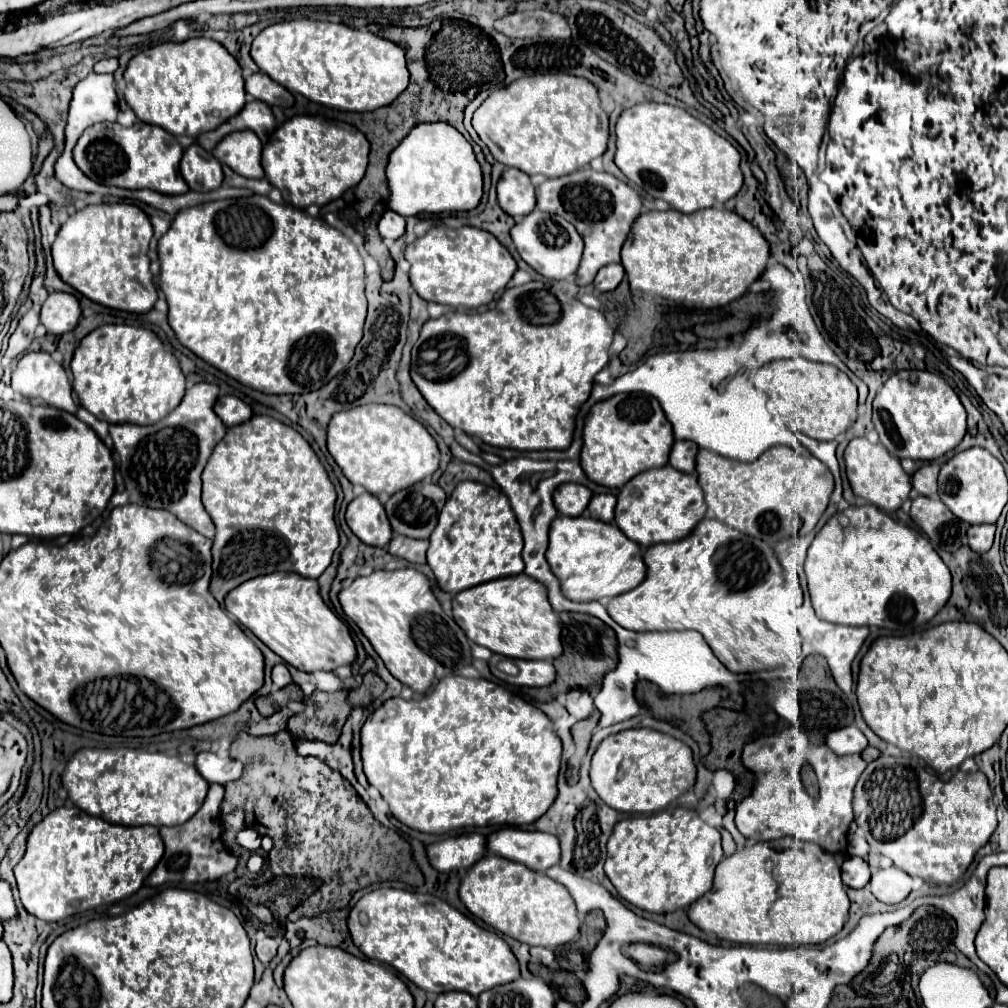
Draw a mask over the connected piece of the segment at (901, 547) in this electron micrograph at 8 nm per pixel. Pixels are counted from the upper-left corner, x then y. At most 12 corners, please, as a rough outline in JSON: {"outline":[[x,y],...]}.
{"outline":[[876,505],[834,513],[804,563],[816,615],[914,633],[952,577]]}

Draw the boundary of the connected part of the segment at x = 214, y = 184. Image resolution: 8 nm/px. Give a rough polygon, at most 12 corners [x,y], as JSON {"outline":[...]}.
{"outline":[[196,141],[180,173],[192,191],[222,185],[222,165]]}

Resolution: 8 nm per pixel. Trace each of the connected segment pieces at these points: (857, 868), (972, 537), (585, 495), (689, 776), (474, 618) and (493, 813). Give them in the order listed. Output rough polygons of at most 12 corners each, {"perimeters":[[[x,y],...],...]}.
{"perimeters":[[[860,857],[842,863],[842,881],[852,889],[870,881],[870,871]],[[970,525],[968,545],[976,553],[992,547],[994,525]],[[562,483],[552,495],[562,515],[578,517],[592,491],[578,483]],[[654,729],[608,735],[590,781],[624,813],[656,813],[696,779],[692,751]],[[524,573],[460,591],[472,643],[516,659],[562,655],[546,589]],[[448,675],[360,731],[368,783],[410,829],[534,823],[552,721]]]}

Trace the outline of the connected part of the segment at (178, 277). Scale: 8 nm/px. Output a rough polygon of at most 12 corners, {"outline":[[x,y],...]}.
{"outline":[[264,195],[158,241],[176,339],[308,393],[366,319],[356,245]]}

